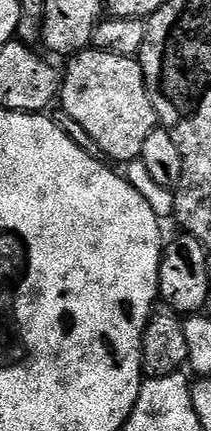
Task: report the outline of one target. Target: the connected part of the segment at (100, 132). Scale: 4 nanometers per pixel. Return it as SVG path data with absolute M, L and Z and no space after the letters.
M87 49L67 63L66 75L64 71L60 79L60 104L67 117L103 151L107 160L125 165L139 158L144 140L159 122L137 58Z

